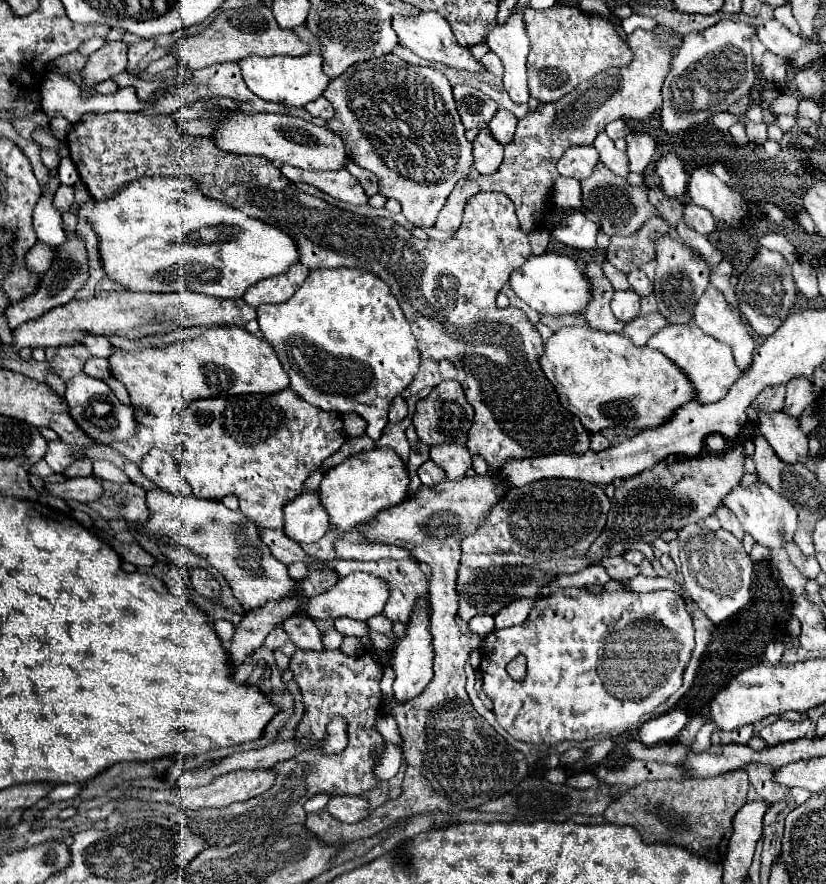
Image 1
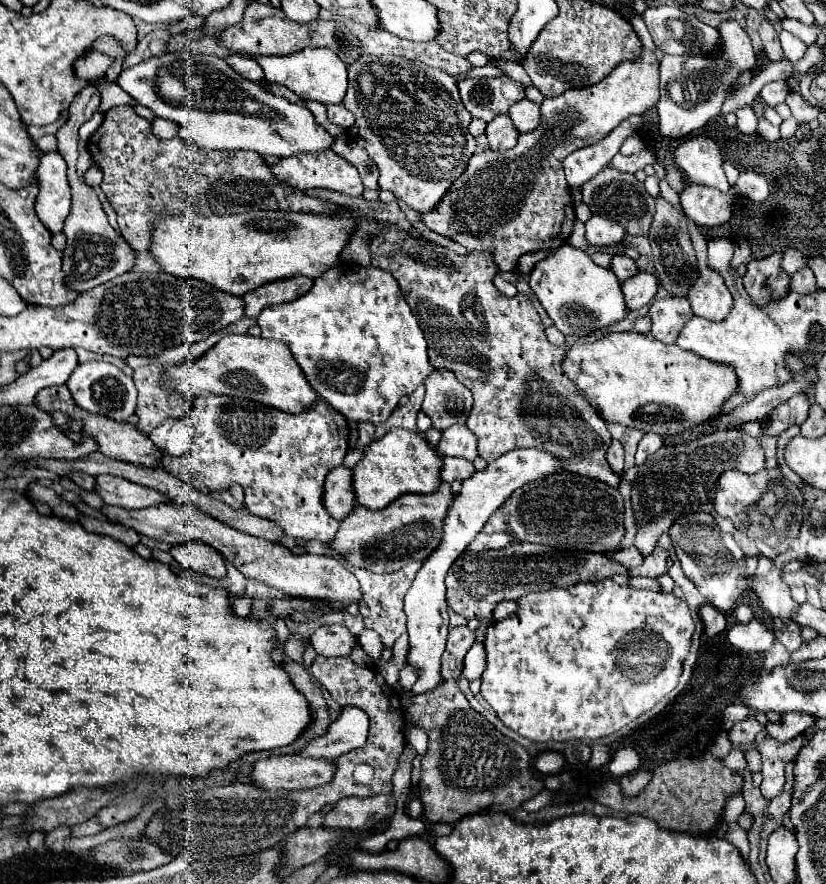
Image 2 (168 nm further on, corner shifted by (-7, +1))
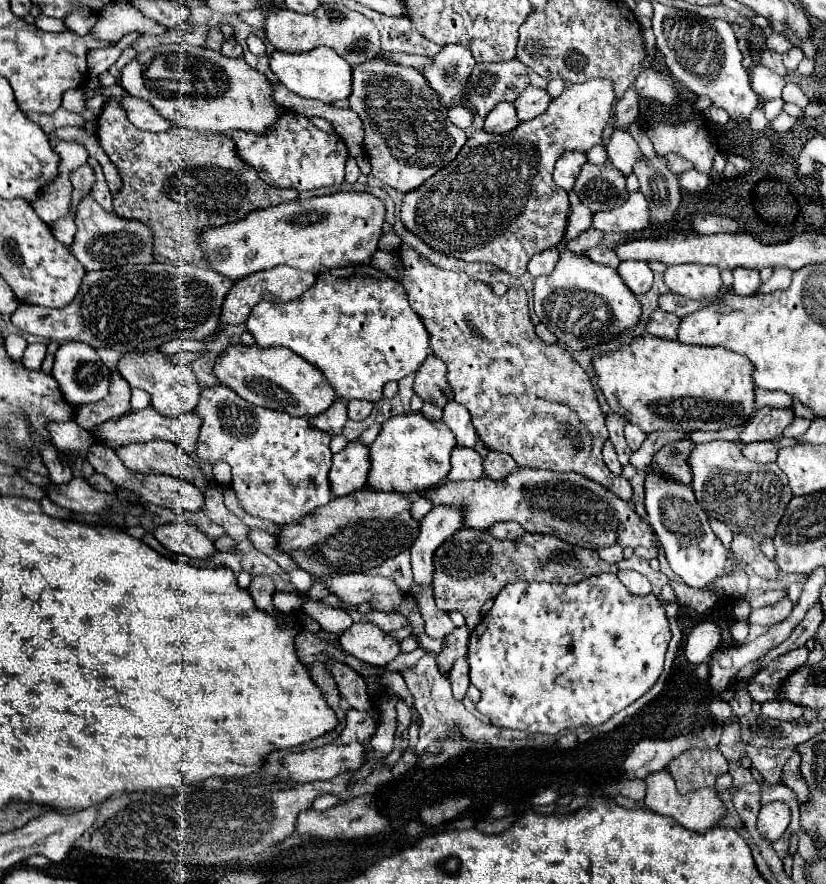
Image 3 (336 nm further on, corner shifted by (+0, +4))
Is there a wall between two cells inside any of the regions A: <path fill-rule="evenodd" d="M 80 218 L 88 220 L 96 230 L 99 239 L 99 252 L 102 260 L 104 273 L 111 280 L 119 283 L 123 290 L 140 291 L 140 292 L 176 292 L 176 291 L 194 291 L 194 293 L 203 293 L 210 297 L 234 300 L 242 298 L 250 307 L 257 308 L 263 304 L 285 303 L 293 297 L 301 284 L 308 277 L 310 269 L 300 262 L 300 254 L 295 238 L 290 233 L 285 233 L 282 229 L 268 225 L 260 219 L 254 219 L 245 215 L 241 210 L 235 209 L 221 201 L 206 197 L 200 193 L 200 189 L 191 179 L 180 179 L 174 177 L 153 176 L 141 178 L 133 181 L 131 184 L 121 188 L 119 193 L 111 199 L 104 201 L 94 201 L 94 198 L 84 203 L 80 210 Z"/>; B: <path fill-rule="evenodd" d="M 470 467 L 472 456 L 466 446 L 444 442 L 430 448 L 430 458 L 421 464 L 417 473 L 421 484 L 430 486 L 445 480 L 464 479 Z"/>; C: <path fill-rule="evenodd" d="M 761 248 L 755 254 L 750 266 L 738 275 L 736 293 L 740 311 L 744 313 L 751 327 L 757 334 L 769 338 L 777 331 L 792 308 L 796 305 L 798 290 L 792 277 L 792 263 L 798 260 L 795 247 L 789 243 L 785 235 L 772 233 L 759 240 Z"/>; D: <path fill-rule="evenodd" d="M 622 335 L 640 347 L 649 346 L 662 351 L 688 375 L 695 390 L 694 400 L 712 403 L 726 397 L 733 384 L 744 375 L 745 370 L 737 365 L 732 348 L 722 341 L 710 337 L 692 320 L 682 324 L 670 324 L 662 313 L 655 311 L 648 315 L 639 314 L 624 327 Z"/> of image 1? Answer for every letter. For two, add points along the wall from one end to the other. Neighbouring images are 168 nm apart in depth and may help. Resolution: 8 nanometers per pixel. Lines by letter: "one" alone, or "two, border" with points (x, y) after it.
A: two, border (299, 262), (293, 264), (282, 274), (257, 280), (242, 295), (242, 298)
B: two, border (430, 458), (444, 471), (447, 479)
C: two, border (761, 247), (777, 251), (790, 265)
D: two, border (670, 324), (658, 330), (645, 343), (646, 345)

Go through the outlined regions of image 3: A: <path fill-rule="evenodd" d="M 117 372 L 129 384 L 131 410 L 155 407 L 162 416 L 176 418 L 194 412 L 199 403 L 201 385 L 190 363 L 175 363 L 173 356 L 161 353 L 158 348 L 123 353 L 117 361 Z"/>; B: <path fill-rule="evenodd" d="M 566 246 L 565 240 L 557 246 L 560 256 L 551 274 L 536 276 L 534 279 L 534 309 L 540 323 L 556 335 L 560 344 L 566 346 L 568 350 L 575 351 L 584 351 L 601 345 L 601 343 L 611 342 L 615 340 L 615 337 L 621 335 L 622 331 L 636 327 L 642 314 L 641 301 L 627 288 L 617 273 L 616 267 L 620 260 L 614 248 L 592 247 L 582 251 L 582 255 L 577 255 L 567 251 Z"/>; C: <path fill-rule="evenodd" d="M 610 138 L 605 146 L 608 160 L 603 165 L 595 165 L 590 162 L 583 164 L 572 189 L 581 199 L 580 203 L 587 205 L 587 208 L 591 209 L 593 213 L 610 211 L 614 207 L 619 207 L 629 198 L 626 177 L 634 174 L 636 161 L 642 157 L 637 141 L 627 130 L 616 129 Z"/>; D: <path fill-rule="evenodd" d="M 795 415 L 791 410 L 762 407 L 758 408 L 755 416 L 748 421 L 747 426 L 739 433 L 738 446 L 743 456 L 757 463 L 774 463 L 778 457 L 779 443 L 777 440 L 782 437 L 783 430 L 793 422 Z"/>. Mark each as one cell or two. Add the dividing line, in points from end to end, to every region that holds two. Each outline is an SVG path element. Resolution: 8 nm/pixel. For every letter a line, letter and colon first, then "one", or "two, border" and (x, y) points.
A: two, border (132, 388), (141, 388), (150, 397), (152, 405)
B: two, border (581, 255), (590, 258), (594, 262), (607, 264), (615, 268)
C: two, border (607, 160), (616, 169), (625, 177)
D: two, border (776, 440), (753, 441), (746, 444), (738, 443)

